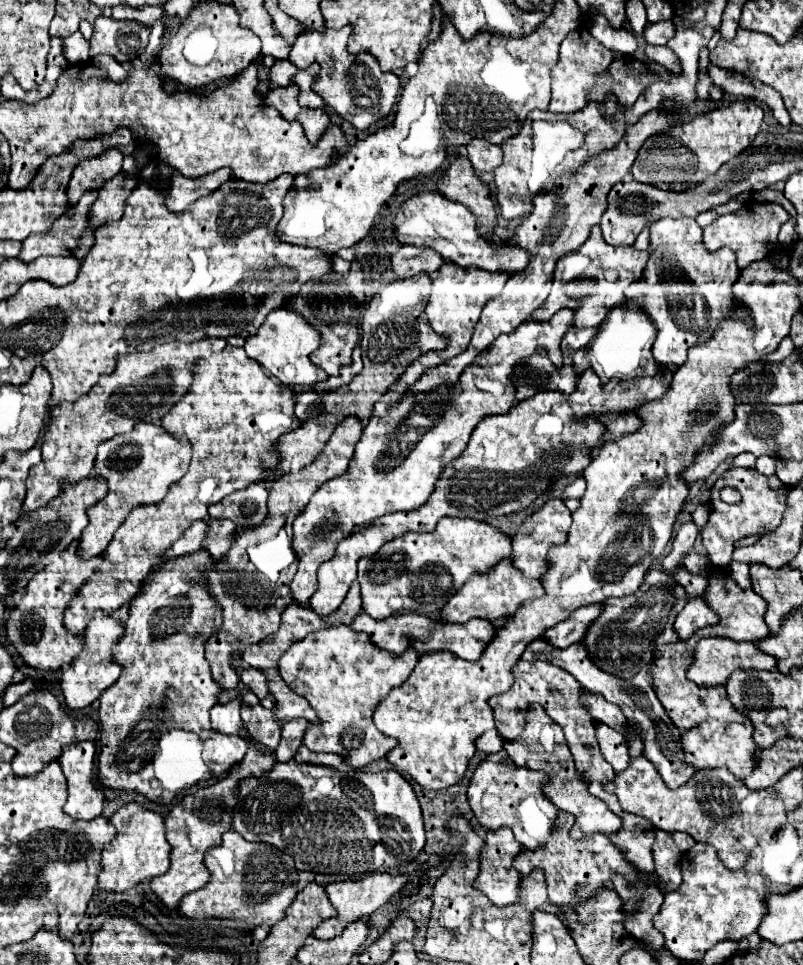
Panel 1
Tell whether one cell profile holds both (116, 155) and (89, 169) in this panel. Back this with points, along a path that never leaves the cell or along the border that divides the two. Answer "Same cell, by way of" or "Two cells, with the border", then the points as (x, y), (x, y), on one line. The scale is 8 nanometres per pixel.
Same cell, by way of (102, 168)

